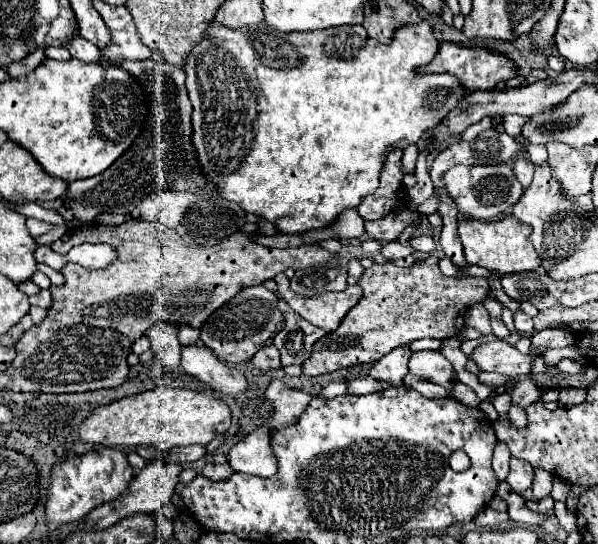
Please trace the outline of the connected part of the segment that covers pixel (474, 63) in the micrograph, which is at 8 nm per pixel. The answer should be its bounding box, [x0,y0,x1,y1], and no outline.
[419,43,517,91]

